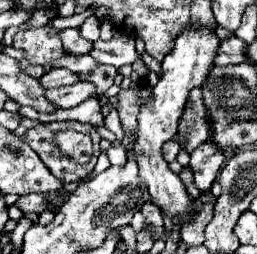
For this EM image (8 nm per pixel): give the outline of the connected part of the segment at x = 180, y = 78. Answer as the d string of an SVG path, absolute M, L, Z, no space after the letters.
M187 25L187 29L179 33L173 51L161 63L163 75L157 87L153 89L155 93L153 109L147 109L147 105L143 105L139 111L139 137L135 141L135 153L139 153L139 159L137 159L139 173L143 181L149 185L151 199L155 201L155 205L159 205L159 209L165 213L167 219L175 219L175 217L179 217L179 221L191 219L193 201L185 191L179 175L175 175L167 167L167 161L163 159L163 145L177 135L177 125L183 115L189 91L199 87L205 81L209 69L213 67L217 47L219 47L219 37L215 35L215 29L203 29L203 25L195 25L195 27Z

